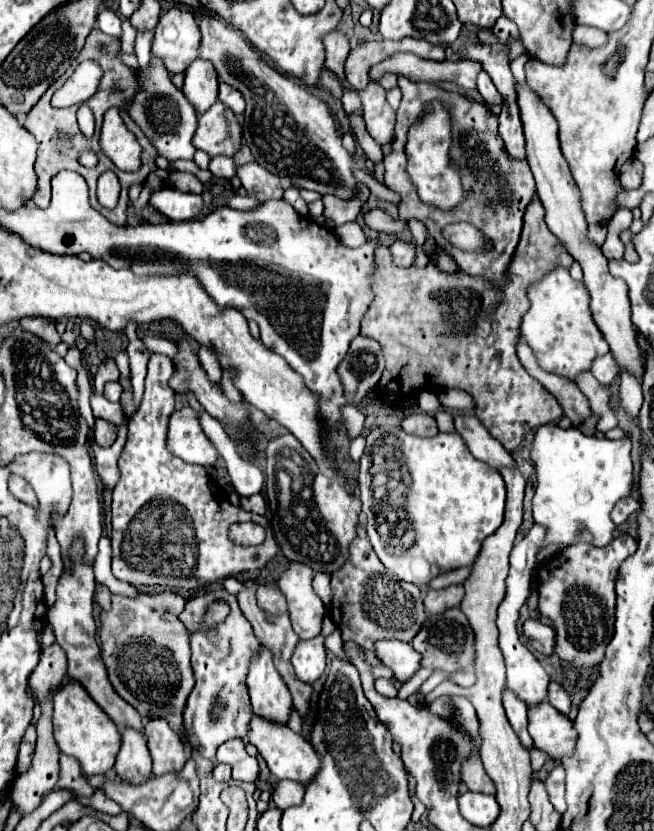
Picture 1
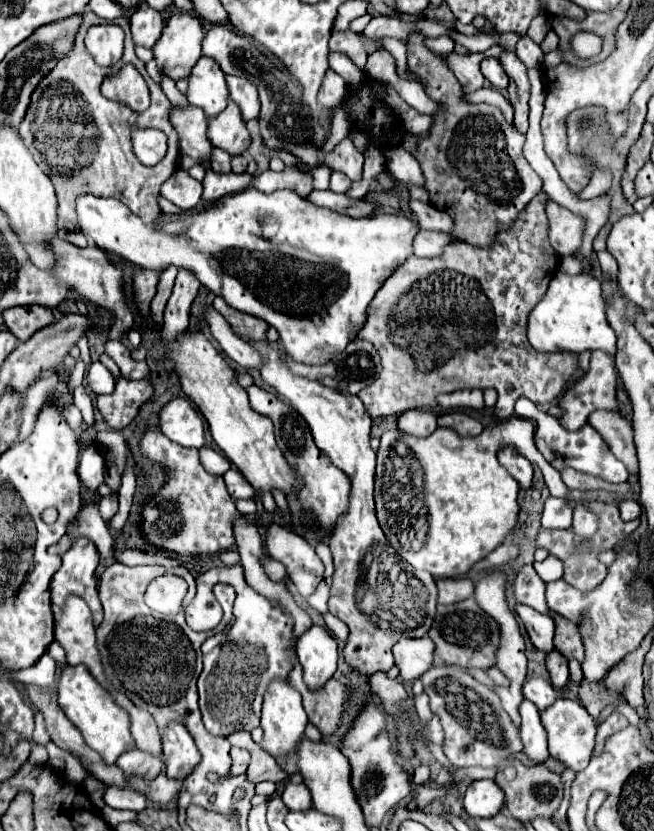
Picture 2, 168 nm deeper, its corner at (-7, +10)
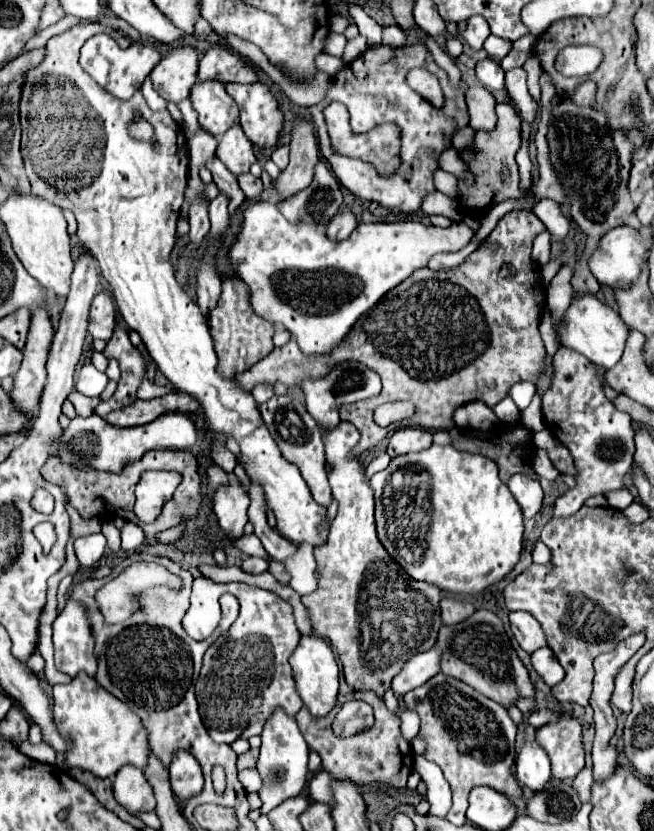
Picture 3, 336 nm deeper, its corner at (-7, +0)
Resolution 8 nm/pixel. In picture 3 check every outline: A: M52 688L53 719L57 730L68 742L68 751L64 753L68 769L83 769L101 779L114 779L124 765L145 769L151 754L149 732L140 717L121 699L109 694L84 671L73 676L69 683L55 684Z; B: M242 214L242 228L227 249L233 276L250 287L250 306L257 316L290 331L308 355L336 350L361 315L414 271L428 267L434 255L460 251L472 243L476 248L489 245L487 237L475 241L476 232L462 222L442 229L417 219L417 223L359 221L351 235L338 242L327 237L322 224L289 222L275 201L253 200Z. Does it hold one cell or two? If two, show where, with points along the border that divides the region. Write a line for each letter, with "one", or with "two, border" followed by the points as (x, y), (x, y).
A: one
B: one

